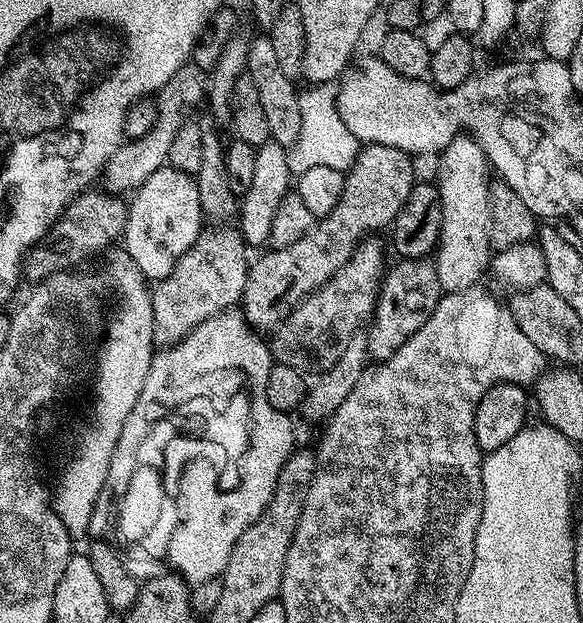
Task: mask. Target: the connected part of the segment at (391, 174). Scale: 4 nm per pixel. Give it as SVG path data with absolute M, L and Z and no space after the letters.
M364 145L346 171L344 190L334 211L319 218L298 243L281 249L269 248L268 253L249 264L242 312L253 330L275 330L304 298L322 287L350 260L361 241L380 231L376 229L387 230L391 226L398 211L402 211L402 203L406 203L406 195L410 195L418 181L412 161L398 147Z

